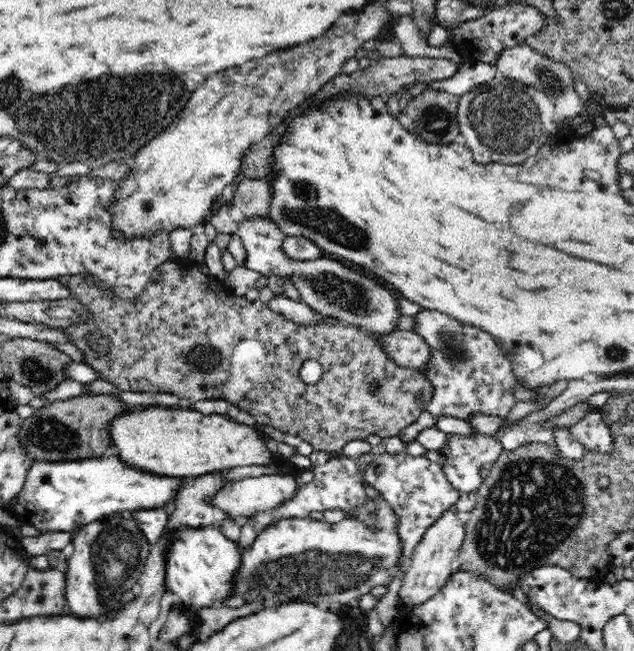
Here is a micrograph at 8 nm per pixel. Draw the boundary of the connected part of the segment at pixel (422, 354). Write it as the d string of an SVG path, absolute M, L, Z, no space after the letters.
M400 330L390 336L375 336L403 367L423 366L430 360L430 345L414 331Z

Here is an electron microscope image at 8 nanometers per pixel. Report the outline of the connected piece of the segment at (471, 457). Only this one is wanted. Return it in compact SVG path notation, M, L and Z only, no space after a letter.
M477 433L474 436L462 436L461 434L446 434L448 440L446 440L446 446L440 448L442 458L439 459L440 467L447 475L448 481L452 483L452 487L456 490L472 494L477 492L480 488L483 480L480 476L480 470L488 464L494 464L502 454L503 446L501 443L501 437L498 434Z

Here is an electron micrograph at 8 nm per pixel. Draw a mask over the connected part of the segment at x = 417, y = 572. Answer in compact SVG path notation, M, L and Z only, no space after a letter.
M452 506L439 521L428 528L422 541L409 556L399 590L401 602L409 608L428 601L428 598L432 598L436 592L440 592L441 586L446 584L446 580L451 576L452 562L458 556L465 540L465 524L455 513L458 511L455 506Z

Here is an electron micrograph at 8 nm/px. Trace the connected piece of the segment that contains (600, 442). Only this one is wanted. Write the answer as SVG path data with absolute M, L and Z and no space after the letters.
M601 411L586 414L580 422L570 426L569 431L572 438L588 450L608 454L614 448L610 427L602 421Z

